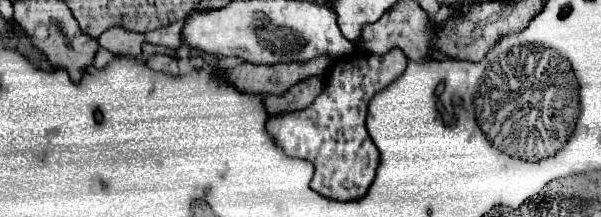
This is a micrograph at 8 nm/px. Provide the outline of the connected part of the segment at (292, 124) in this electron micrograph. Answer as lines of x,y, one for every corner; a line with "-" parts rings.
392,49
384,55
352,53
342,57
326,77
326,89
304,111
270,115
268,127
276,145
290,157
308,159
314,163
314,191
334,201
356,201
364,197
374,171
380,163
380,153
370,141
364,119
366,107
374,93
388,87
406,69
406,55
400,49

